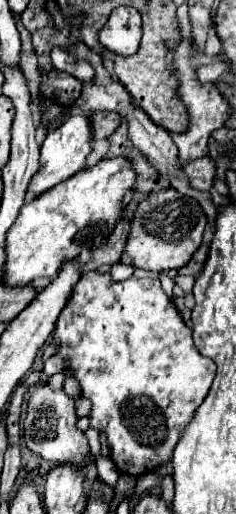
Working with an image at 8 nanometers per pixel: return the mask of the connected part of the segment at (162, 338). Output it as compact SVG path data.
M82 273L74 295L56 321L52 343L56 345L56 355L64 359L66 367L78 379L82 395L92 403L88 415L90 427L106 435L118 473L140 477L170 463L176 443L192 421L192 413L196 413L210 391L216 365L212 359L200 355L192 341L192 329L186 327L176 305L162 291L160 281L130 277L116 283L110 273Z

